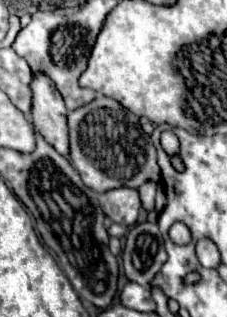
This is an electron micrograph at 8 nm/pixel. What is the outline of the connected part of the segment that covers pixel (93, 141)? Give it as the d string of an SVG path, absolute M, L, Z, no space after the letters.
M98 95L94 101L68 111L70 129L70 163L80 173L86 187L104 193L116 187L140 187L148 179L160 181L160 167L156 163L156 149L150 135L140 127L134 113L124 109L118 101Z

